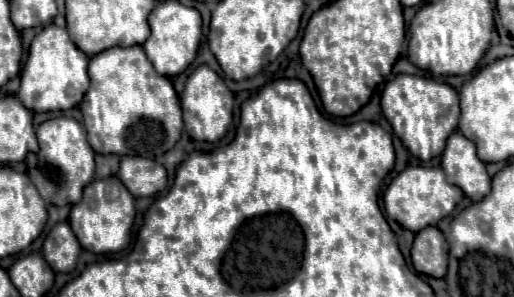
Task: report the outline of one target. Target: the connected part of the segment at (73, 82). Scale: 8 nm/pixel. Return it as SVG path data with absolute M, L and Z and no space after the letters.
M54 23L46 25L32 41L28 61L22 69L22 83L16 97L34 113L38 111L64 111L78 105L88 91L88 55L84 55L68 37L64 27Z

